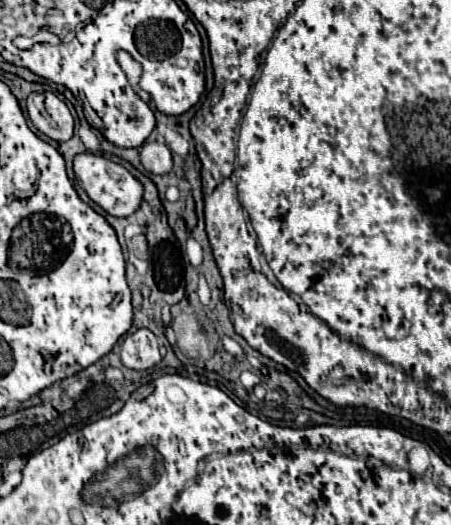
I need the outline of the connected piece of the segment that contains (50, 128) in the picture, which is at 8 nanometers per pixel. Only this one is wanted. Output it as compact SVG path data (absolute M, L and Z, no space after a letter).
M33 92L27 96L27 112L33 126L51 140L63 142L73 136L75 120L67 104L53 92Z

